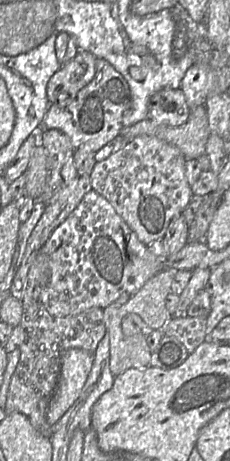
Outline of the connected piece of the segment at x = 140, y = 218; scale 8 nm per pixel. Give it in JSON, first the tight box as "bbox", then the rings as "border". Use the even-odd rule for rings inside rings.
{"bbox":[90,136,193,246],"border":[[[139,136],[119,150],[104,154],[90,173],[92,189],[106,198],[146,246],[165,236],[170,222],[181,215],[190,203],[193,194],[185,175],[186,158],[175,146],[153,136]]]}

